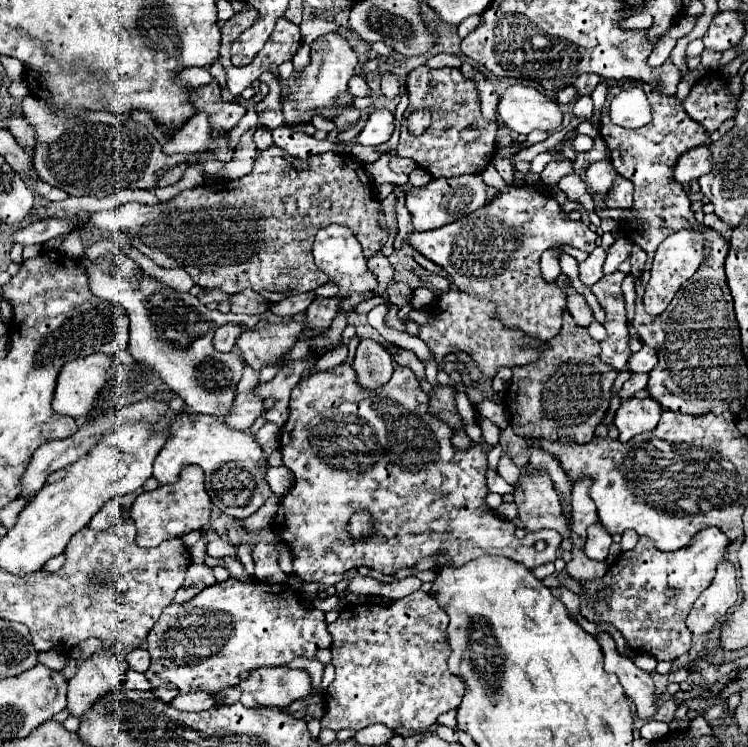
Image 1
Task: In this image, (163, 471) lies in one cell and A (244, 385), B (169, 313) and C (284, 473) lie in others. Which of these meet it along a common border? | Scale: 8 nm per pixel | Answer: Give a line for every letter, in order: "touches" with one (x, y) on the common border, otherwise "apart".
A: touches (231, 427)
B: touches (204, 413)
C: touches (267, 481)

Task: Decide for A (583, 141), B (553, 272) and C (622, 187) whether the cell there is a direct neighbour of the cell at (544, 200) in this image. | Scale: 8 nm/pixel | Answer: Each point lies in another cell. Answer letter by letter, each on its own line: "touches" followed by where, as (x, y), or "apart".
A: apart
B: touches (540, 268)
C: apart

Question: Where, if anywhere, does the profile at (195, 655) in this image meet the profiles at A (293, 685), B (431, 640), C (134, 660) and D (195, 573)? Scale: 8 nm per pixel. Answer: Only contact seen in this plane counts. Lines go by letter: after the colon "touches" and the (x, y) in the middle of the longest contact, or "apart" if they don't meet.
A: touches (267, 665)
B: touches (331, 636)
C: touches (150, 660)
D: touches (195, 596)

